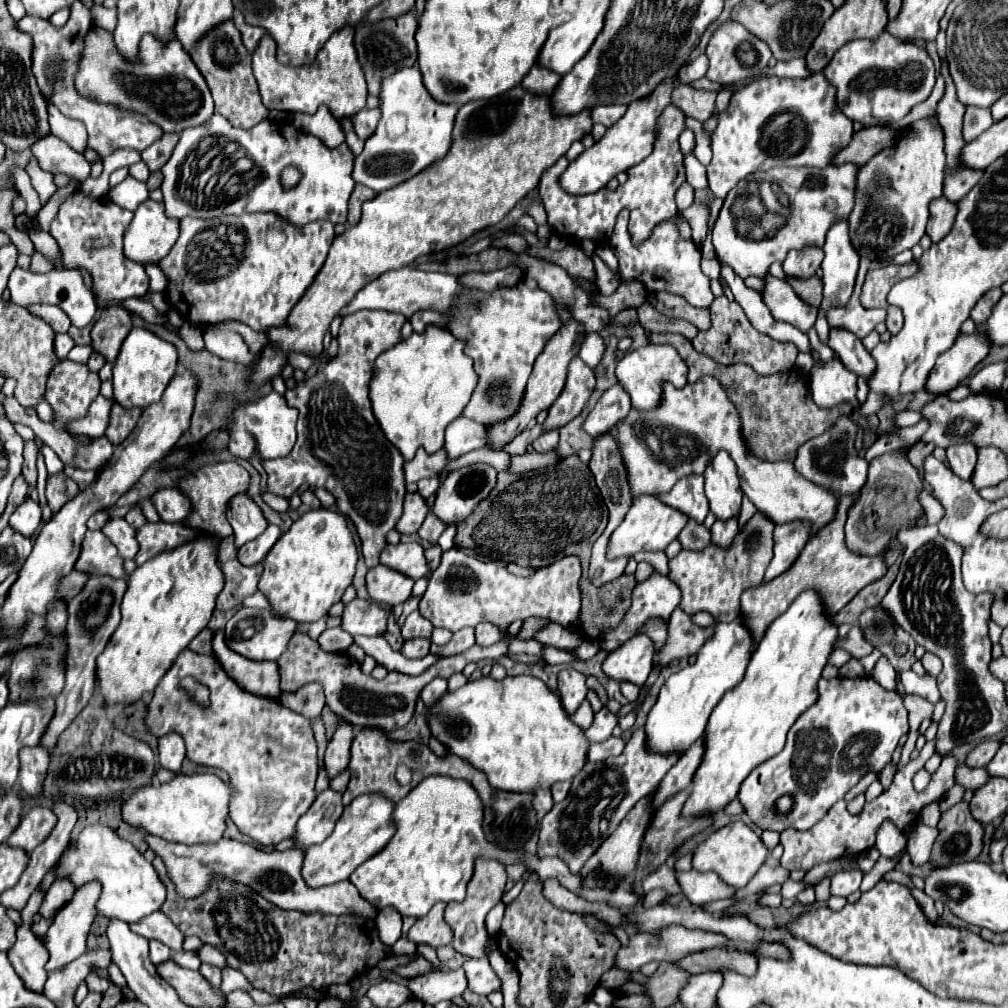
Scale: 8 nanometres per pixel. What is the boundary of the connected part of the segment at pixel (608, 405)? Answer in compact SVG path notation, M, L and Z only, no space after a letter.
M615 384L599 398L599 402L589 412L581 428L585 434L591 436L591 440L597 440L607 430L611 430L621 418L625 418L629 410L631 410L631 400L627 398L627 392L619 384Z

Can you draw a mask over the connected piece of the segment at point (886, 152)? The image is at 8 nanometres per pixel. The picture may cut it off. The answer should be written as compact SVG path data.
M923 118L911 124L891 148L883 148L859 168L855 206L847 220L855 250L861 256L879 260L879 254L893 256L919 244L929 218L929 202L941 196L943 176L943 130L939 122Z

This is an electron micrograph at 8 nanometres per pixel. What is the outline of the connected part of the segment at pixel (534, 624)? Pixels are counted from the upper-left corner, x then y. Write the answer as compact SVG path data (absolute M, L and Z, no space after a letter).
M529 618L529 620L523 624L523 628L521 628L521 632L519 632L519 638L521 638L521 640L531 638L531 636L533 636L537 630L541 630L545 624L547 624L547 620L543 620L543 618Z

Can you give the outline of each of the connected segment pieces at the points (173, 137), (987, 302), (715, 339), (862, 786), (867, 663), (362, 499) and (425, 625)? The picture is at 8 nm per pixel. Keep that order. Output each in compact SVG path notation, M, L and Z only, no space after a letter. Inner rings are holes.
M163 134L159 138L159 142L153 142L147 150L141 152L141 160L147 164L147 168L151 172L157 172L169 160L169 156L171 156L177 140L179 140L177 134Z
M1001 288L989 290L989 292L987 292L979 302L977 302L975 310L971 312L971 320L973 320L977 326L983 326L983 324L989 320L991 312L993 312L993 306L999 302L999 298L1001 298L1001 296L1003 296Z
M719 296L711 302L709 312L711 312L711 328L707 332L699 332L695 340L691 342L697 352L713 358L715 362L723 366L747 364L761 376L769 376L769 374L777 374L777 372L785 372L793 368L795 358L799 354L797 346L791 342L789 344L777 342L769 338L767 334L755 330L751 322L747 322L747 316L743 314L743 310L739 310L739 304L735 300L729 300L727 296Z
M867 772L867 774L859 780L859 784L857 784L857 786L853 786L853 788L845 794L845 798L843 798L843 800L845 800L845 802L851 802L855 796L863 794L863 792L867 790L867 786L869 786L873 780L877 780L877 774L875 774L875 772Z
M874 649L873 652L871 654L869 654L869 656L866 656L866 657L863 657L860 659L860 661L864 667L866 676L868 676L868 677L872 676L873 668L881 656L882 656L881 652L878 651L877 649Z
M361 310L359 314L345 316L337 336L337 342L339 342L337 356L313 378L305 378L307 388L295 386L293 390L285 392L287 404L299 410L297 442L293 450L285 458L261 460L267 472L267 490L277 496L291 498L301 484L327 488L337 498L339 512L343 512L357 528L357 534L361 538L361 554L369 568L379 564L379 554L387 544L385 534L395 526L403 510L403 496L405 496L403 464L405 462L403 458L399 458L399 450L395 450L395 446L391 446L387 438L383 438L383 432L375 422L369 394L367 394L367 382L371 380L375 358L403 340L401 338L403 322L405 322L403 314L387 314L385 310L375 310L375 312Z
M413 612L407 616L401 632L403 632L403 638L409 640L409 638L429 638L431 636L431 630L433 630L433 624L427 622L427 618L423 618L419 612Z

